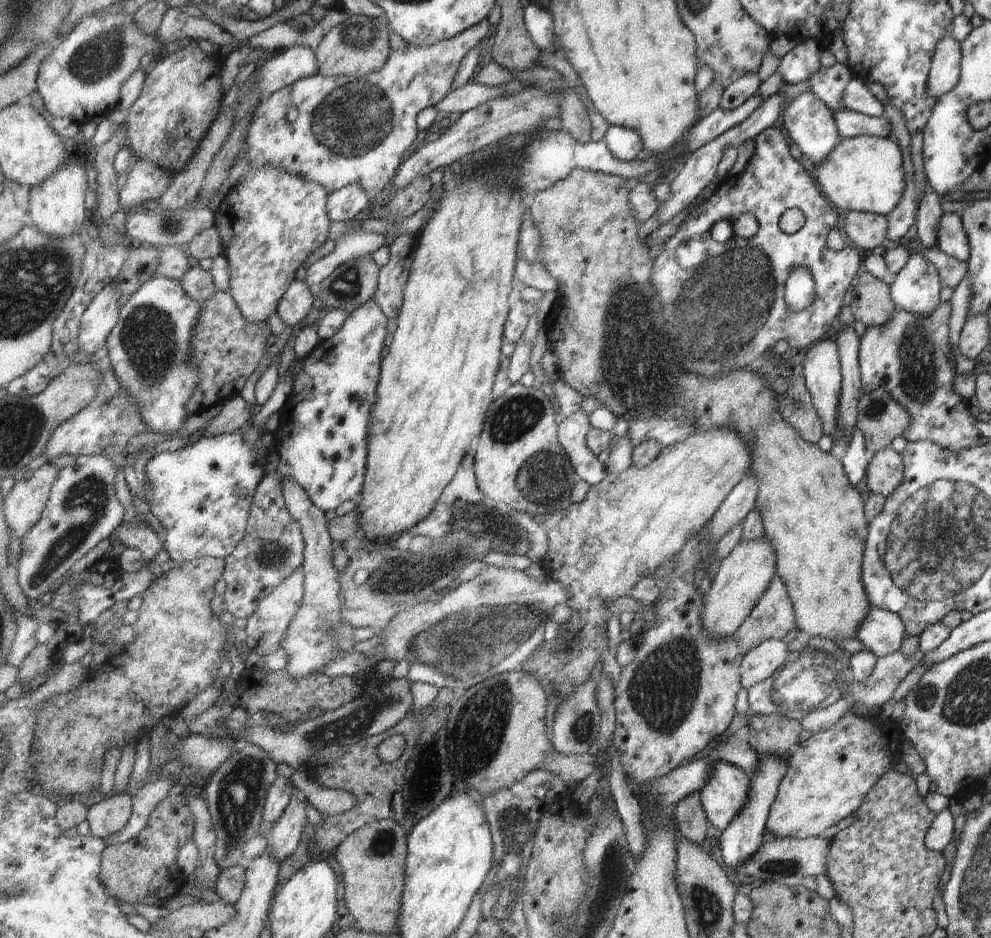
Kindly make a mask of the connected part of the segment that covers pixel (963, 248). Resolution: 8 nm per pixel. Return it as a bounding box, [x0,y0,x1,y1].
[935,212,969,262]

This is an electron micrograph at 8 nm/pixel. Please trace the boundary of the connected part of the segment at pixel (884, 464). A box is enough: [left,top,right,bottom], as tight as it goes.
[865,447,903,497]

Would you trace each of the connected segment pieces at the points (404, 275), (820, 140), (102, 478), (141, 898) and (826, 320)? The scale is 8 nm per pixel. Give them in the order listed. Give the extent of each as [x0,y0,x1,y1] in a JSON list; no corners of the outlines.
[[375,231,422,318],[781,91,840,164],[15,455,125,600],[102,791,195,907],[653,126,860,378]]

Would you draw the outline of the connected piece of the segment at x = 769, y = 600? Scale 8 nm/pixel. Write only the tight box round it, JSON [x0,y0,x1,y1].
[732,574,795,655]

